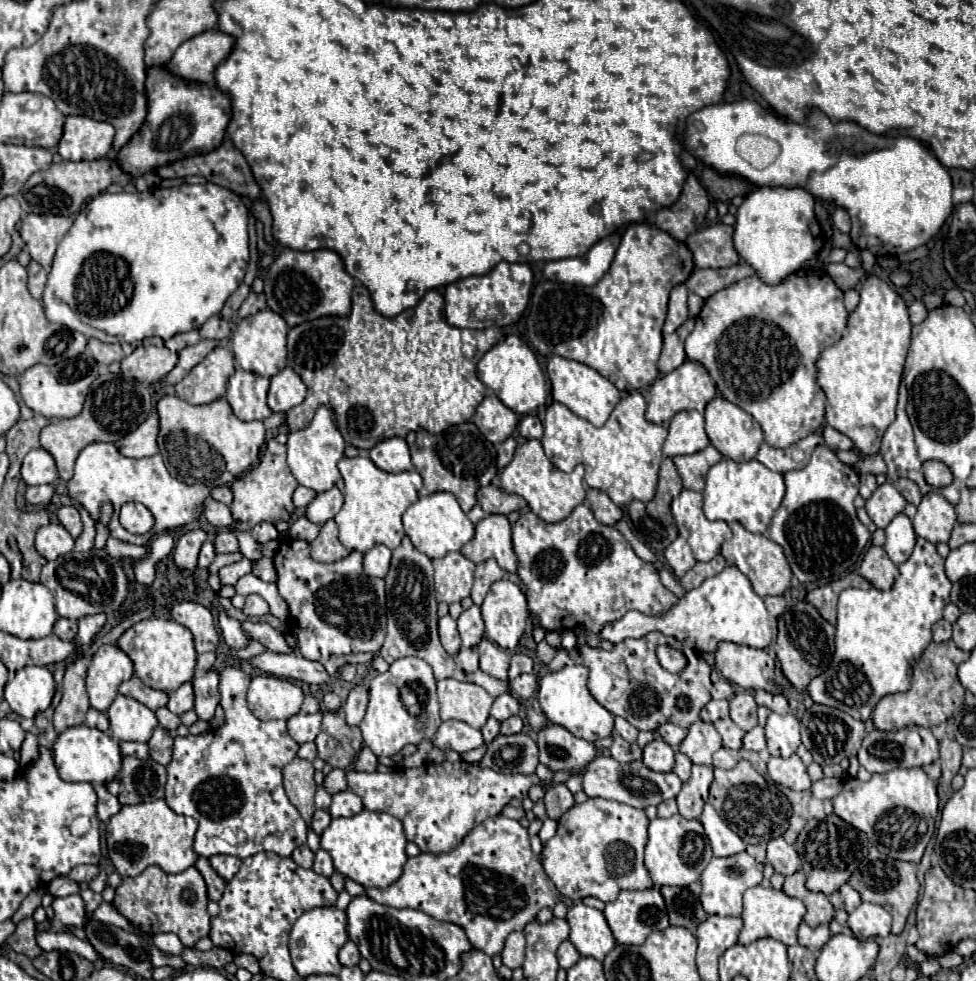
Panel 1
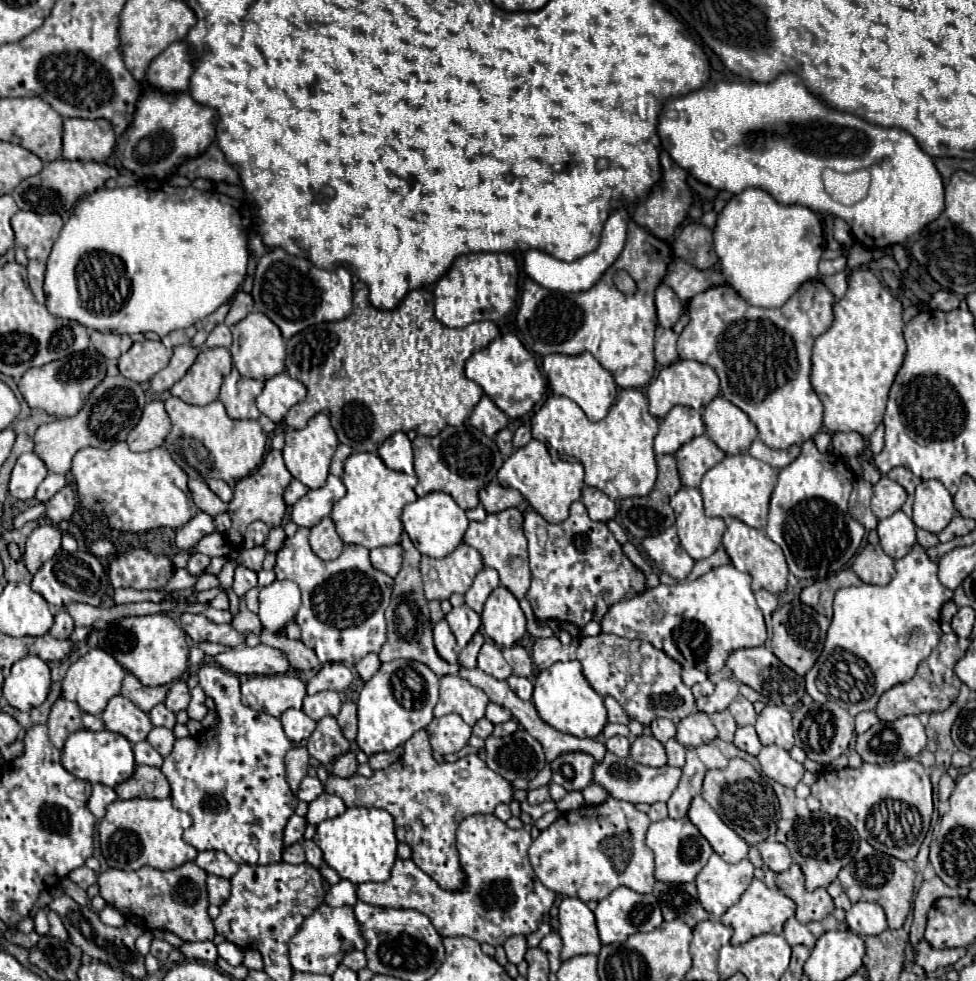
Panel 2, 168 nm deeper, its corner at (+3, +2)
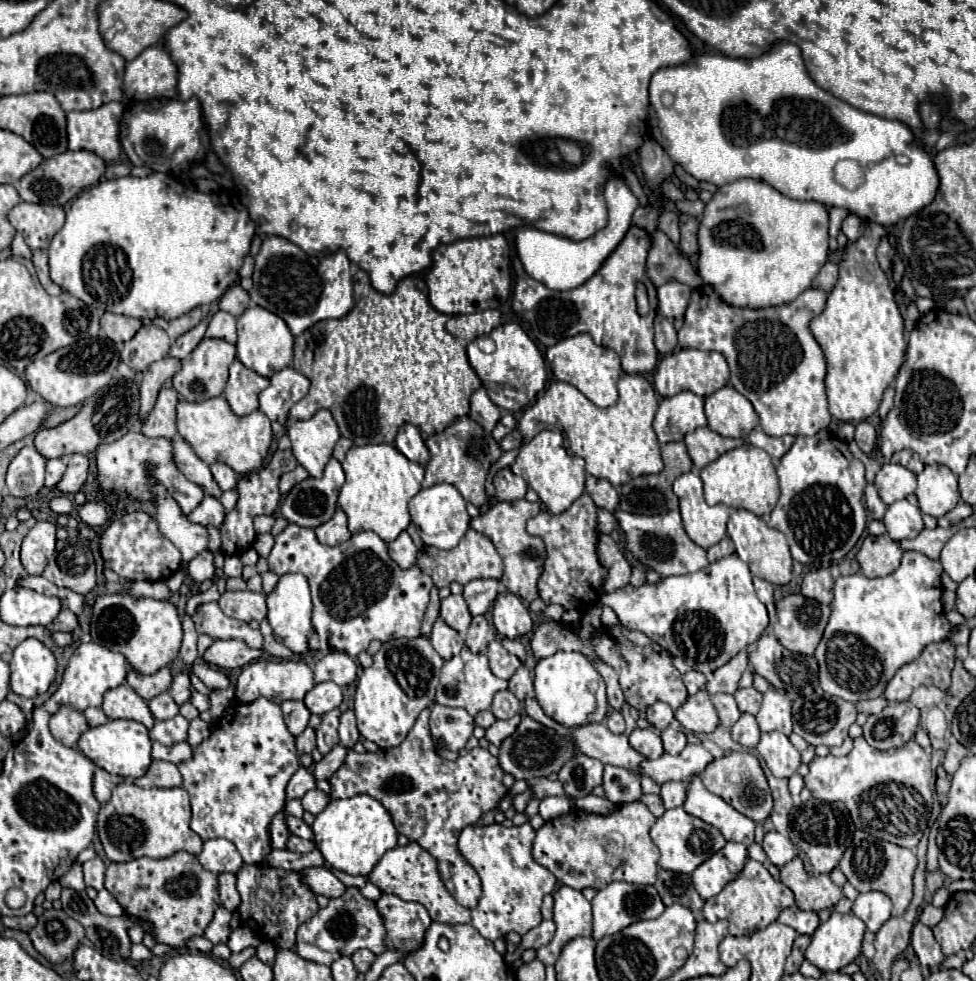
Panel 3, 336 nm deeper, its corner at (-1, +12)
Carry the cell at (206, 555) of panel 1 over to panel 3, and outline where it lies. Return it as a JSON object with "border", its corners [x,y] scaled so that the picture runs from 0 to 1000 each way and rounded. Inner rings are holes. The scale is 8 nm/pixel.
{"border":[[[214,560],[206,562],[200,570],[194,572],[194,586],[200,594],[206,594],[210,590],[218,590],[220,576],[218,576],[218,564]]]}

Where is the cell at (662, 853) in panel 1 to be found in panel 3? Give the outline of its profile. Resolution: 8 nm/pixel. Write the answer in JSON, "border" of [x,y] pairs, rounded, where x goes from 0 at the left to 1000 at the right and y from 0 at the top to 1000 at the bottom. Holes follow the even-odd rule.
{"border":[[[700,823],[681,827],[681,831],[675,833],[671,841],[667,843],[667,855],[677,867],[675,882],[692,890],[710,890],[722,876],[726,876],[731,870],[735,870],[743,861],[743,855],[733,843],[706,831]]]}

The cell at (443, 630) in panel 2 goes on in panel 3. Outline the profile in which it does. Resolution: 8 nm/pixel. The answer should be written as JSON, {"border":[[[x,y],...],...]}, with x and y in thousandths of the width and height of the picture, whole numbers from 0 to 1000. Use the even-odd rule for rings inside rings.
{"border":[[[452,629],[446,633],[440,651],[442,651],[442,657],[446,660],[446,664],[448,664],[454,672],[462,672],[462,670],[468,668],[468,666],[474,662],[474,657],[476,657],[476,651],[474,651],[466,641],[462,641]]]}

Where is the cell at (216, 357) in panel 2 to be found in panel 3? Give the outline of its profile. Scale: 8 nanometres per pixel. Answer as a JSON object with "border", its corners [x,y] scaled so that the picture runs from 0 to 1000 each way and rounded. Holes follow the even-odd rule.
{"border":[[[208,346],[198,360],[194,362],[194,368],[188,368],[185,378],[177,384],[179,399],[192,407],[192,409],[210,409],[216,405],[224,405],[233,390],[233,376],[241,366],[241,352],[233,350],[228,346]]]}

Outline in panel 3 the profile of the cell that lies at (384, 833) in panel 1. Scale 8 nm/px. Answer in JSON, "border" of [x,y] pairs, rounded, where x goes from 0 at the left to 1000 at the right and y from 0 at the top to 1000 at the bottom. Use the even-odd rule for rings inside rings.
{"border":[[[378,810],[339,814],[337,821],[323,833],[319,845],[323,849],[325,865],[331,870],[333,878],[358,892],[378,892],[378,888],[382,888],[382,884],[388,880],[390,872],[407,863],[407,845],[401,829]]]}

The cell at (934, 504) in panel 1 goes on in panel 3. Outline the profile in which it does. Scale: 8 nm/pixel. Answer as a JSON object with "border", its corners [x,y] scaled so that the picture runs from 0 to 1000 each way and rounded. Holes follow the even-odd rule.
{"border":[[[950,474],[946,482],[940,484],[938,505],[942,519],[962,529],[983,513],[981,486],[968,474]]]}

